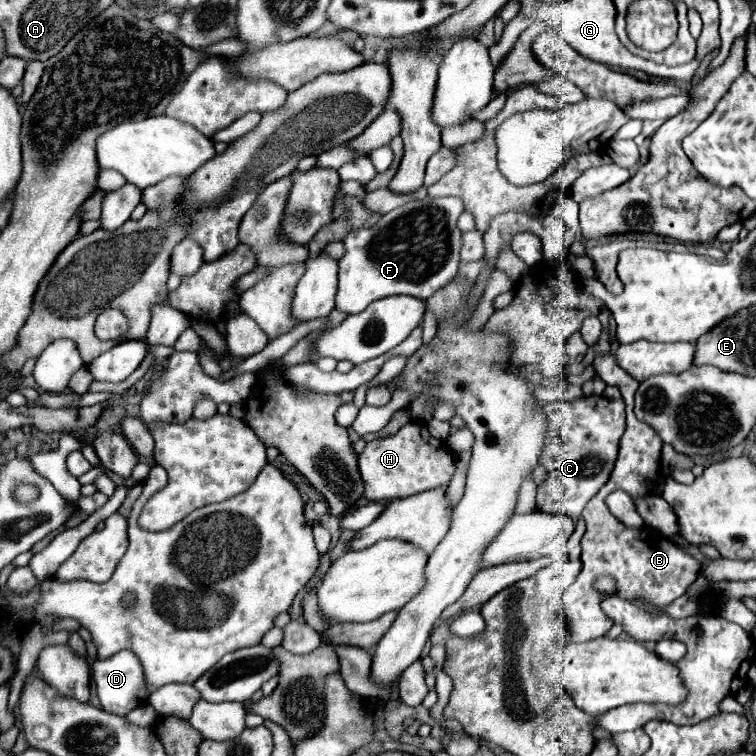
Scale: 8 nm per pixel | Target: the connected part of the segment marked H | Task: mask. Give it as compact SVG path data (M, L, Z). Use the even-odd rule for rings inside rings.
M408 423L392 437L370 441L360 453L358 467L364 479L364 497L368 501L390 501L448 485L454 463L454 453L440 439L434 439L422 423Z

